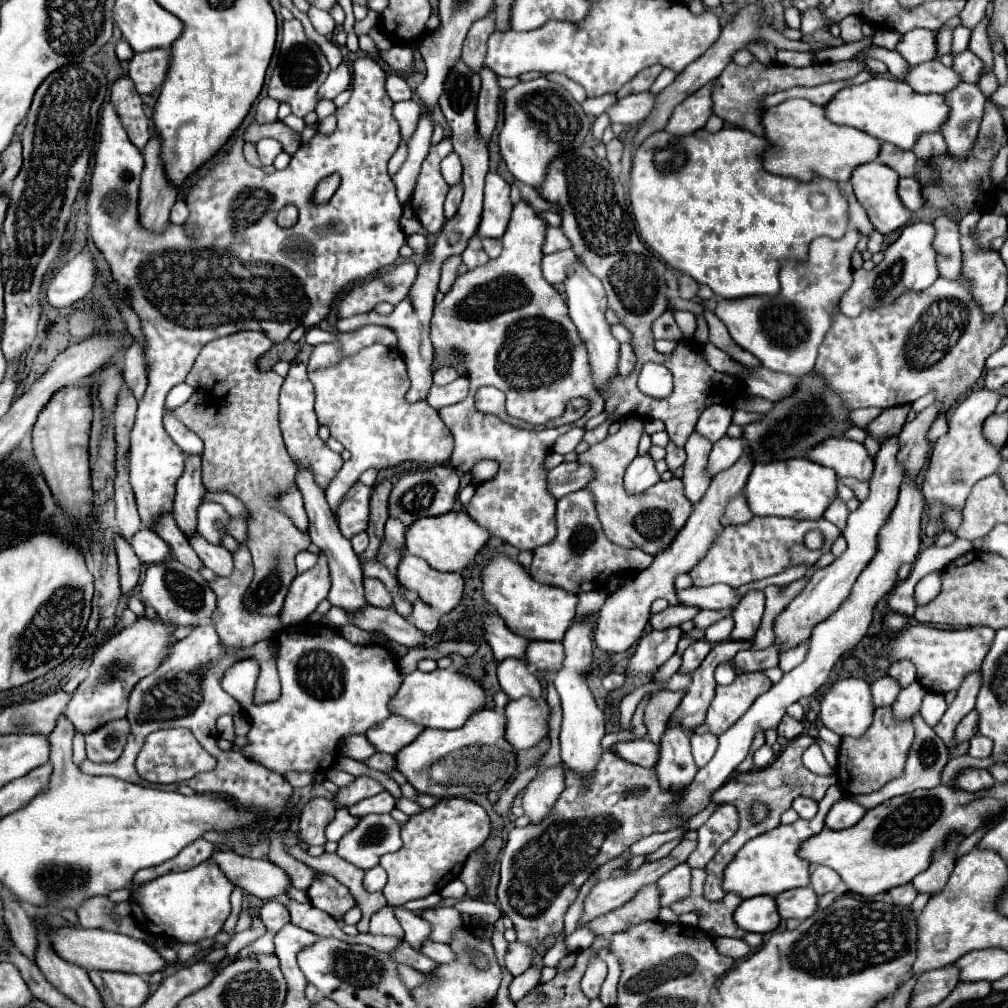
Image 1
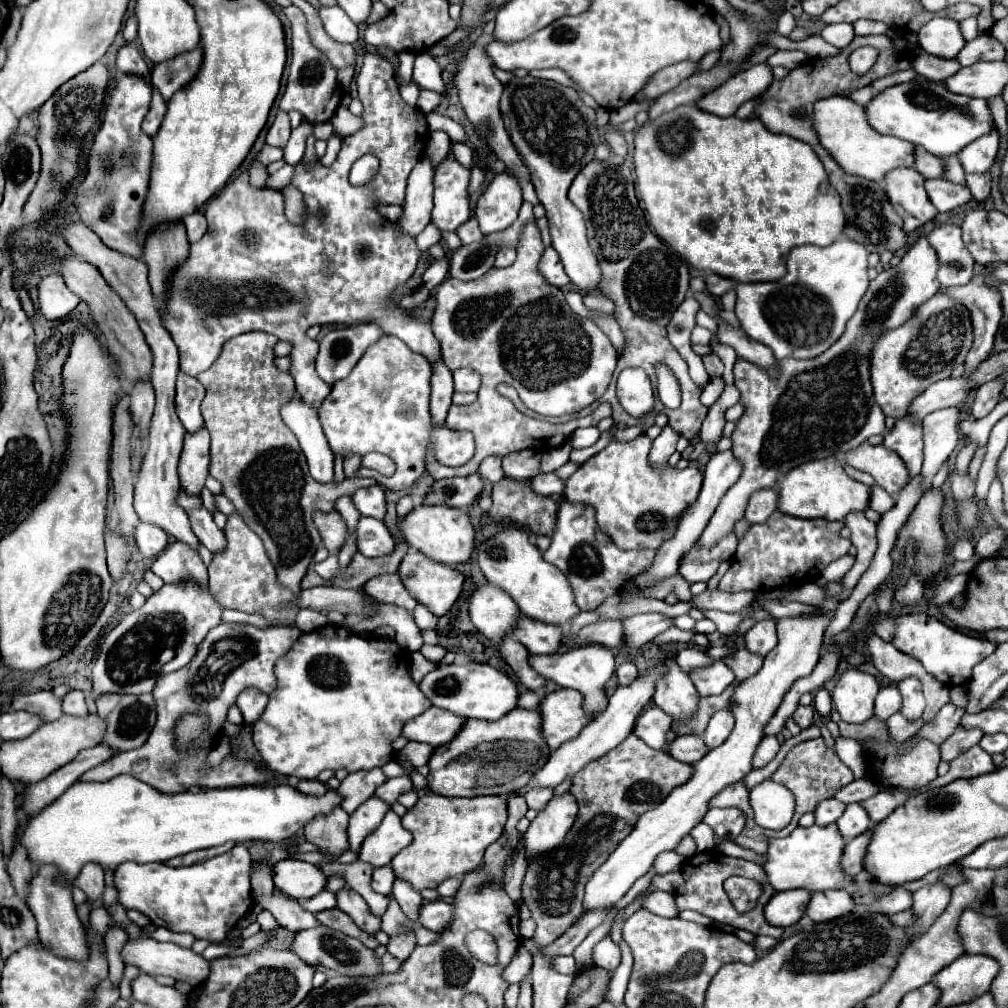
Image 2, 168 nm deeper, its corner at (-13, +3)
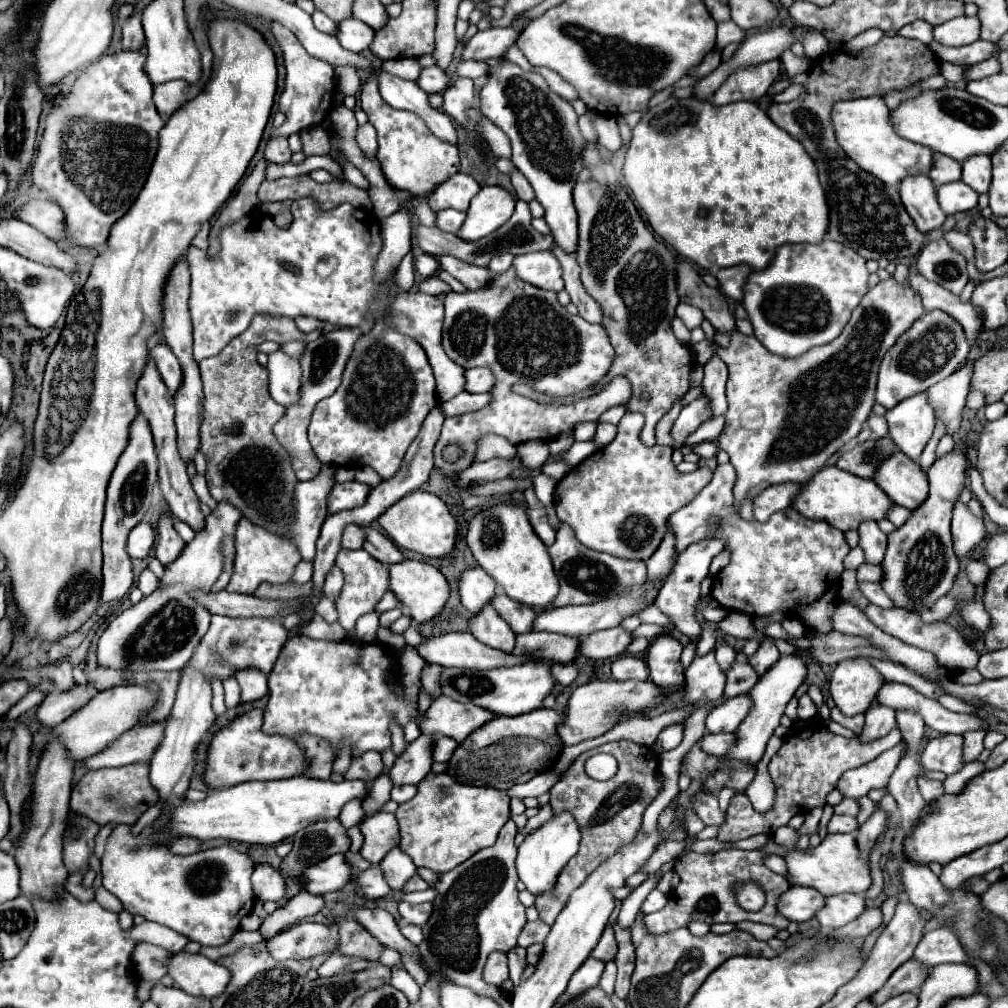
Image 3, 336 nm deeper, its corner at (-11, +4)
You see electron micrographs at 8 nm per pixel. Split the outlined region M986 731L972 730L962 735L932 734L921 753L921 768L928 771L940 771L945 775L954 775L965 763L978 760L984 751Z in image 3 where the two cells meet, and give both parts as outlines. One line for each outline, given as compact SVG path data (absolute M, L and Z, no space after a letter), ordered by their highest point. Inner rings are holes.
M982 729L972 730L962 734L963 738L963 759L965 763L978 760L979 755L984 751L986 731Z
M932 734L921 753L921 768L945 775L958 773L965 765L963 738L957 734Z

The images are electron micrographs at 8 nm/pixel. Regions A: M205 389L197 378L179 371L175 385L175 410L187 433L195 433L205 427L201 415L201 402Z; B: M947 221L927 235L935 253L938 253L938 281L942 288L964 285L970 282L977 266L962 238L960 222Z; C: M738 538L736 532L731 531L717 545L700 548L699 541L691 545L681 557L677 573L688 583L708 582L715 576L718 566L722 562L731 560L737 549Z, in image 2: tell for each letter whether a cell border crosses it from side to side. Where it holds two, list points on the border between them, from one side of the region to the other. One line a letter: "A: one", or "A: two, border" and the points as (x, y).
A: one
B: one
C: one

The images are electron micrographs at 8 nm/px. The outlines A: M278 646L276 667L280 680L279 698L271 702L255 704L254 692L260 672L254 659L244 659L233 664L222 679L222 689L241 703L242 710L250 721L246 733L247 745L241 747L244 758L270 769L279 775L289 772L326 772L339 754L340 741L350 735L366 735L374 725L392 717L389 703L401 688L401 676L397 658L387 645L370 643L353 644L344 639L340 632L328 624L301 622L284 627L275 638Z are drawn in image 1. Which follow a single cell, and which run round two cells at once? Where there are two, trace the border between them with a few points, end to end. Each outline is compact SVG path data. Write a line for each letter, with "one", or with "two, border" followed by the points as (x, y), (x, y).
A: one

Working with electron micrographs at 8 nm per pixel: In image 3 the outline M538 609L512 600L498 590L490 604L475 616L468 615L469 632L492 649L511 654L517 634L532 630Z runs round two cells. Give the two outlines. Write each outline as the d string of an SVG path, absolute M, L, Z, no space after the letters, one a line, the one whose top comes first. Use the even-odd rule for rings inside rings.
M500 590L491 599L490 605L510 625L514 633L524 634L532 630L533 619L538 609L529 608L528 605L514 601Z
M484 605L475 616L468 615L469 632L478 641L485 643L492 649L511 654L515 647L517 633L502 617L499 616L492 605Z

